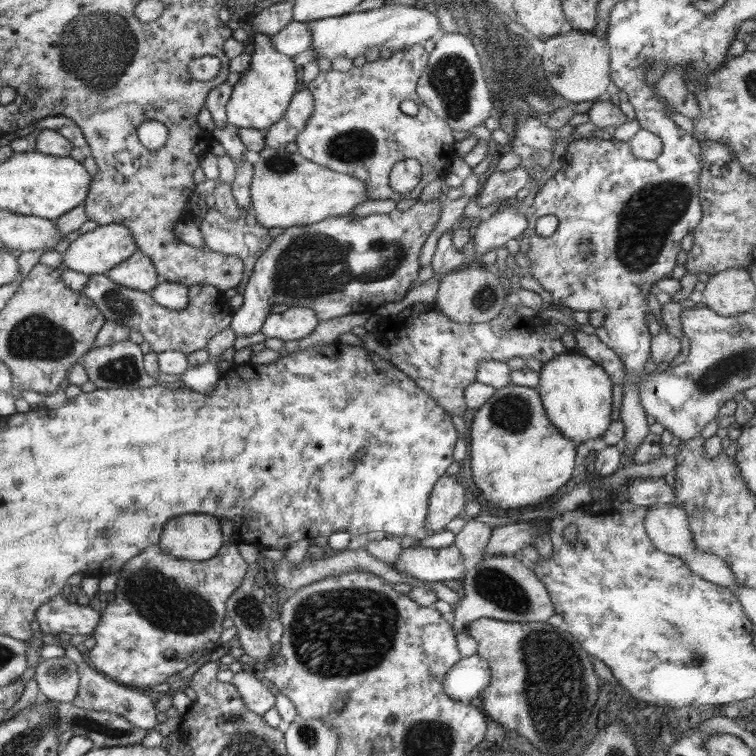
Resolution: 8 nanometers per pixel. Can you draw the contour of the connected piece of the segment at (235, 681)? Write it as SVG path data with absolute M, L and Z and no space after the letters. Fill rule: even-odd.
M243 670L234 674L230 682L239 689L247 708L258 713L260 717L275 706L275 690L264 686L255 672Z

